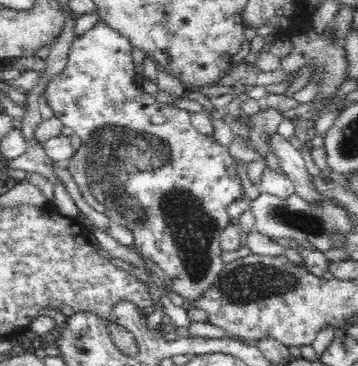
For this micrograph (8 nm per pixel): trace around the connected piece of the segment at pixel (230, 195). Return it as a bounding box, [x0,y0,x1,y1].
[42,18,244,303]

